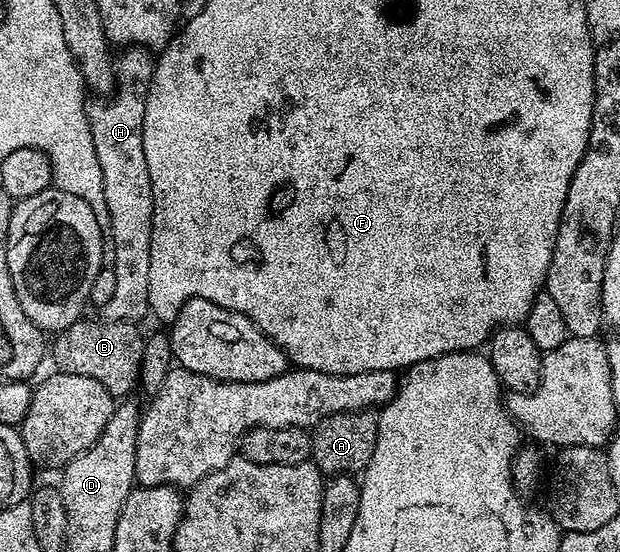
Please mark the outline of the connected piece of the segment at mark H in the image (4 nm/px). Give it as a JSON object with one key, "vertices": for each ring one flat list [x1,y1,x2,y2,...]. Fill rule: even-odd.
{"vertices":[[144,46,122,49,115,58,116,86,112,95,104,100,93,100,97,102,90,101,87,106,91,140,95,140,95,156,99,160,99,168,103,168,103,190,107,199,108,215,111,216,109,240,111,241,111,268,115,272,115,296,111,296,111,300,107,300,103,308,103,318,106,322,140,323,141,317,149,314,147,287,149,286,149,273,151,273,153,193,151,192,151,176,147,172,147,156,143,156,143,116,154,61,154,55]]}

